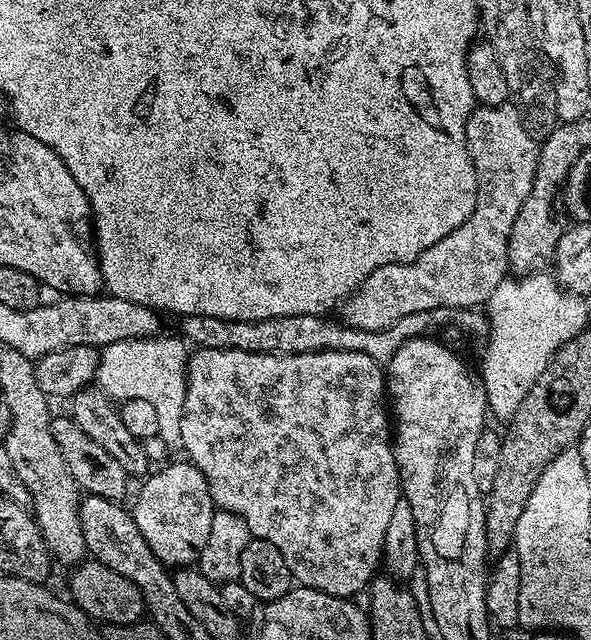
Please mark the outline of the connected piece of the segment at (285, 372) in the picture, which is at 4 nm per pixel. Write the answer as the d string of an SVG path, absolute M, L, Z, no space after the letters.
M196 348L187 358L187 390L185 391L184 414L181 415L180 431L182 439L182 452L189 458L192 465L197 466L205 475L207 490L211 493L211 499L219 509L230 513L236 513L249 527L252 538L260 541L273 543L281 555L285 555L285 563L289 563L289 571L292 578L299 585L308 585L310 589L320 589L331 593L334 597L354 598L354 593L359 593L370 586L377 570L380 568L383 555L383 544L385 543L385 527L389 527L389 518L393 516L393 510L401 499L401 482L399 479L399 468L395 462L395 450L393 448L393 429L389 424L389 405L385 400L385 369L378 361L374 361L369 355L363 355L361 351L329 350L320 353L250 353L249 351L237 351L236 349L200 349Z

